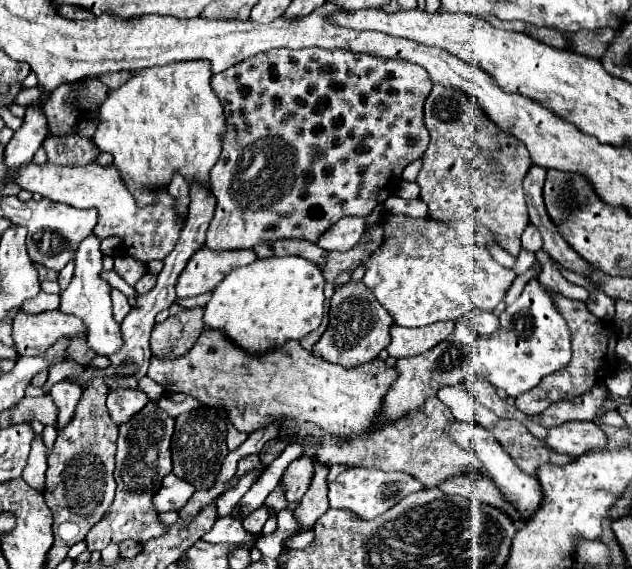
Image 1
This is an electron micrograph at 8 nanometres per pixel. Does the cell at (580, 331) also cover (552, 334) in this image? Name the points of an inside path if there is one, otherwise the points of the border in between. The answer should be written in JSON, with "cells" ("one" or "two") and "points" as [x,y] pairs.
{"cells":"two","points":[[536,386],[539,385],[543,377],[552,375],[555,371],[567,367],[572,357],[571,330],[567,320],[560,314],[555,298],[551,294]]}

